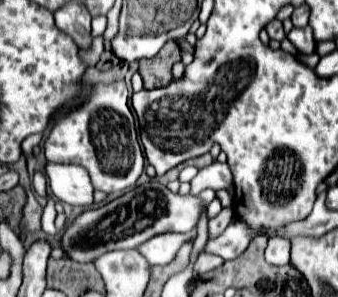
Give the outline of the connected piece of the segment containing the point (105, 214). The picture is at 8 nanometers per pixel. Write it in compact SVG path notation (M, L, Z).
M150 180L100 208L90 208L78 214L78 218L74 218L74 222L70 222L66 230L60 234L60 246L66 258L88 264L110 250L138 248L138 244L162 232L192 230L198 224L202 206L208 206L210 202L212 202L212 190L204 190L200 196L190 196L190 194L180 196L170 192L156 180Z

